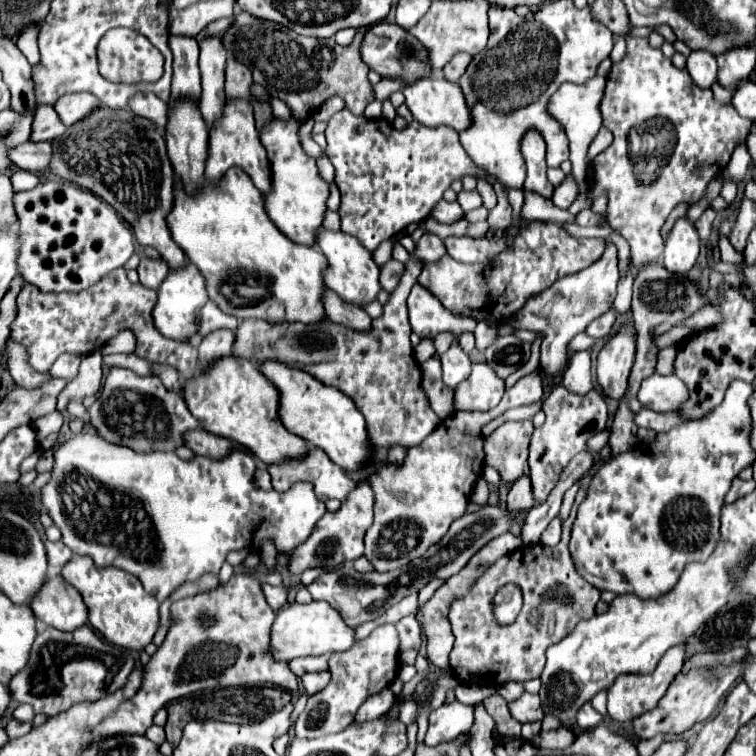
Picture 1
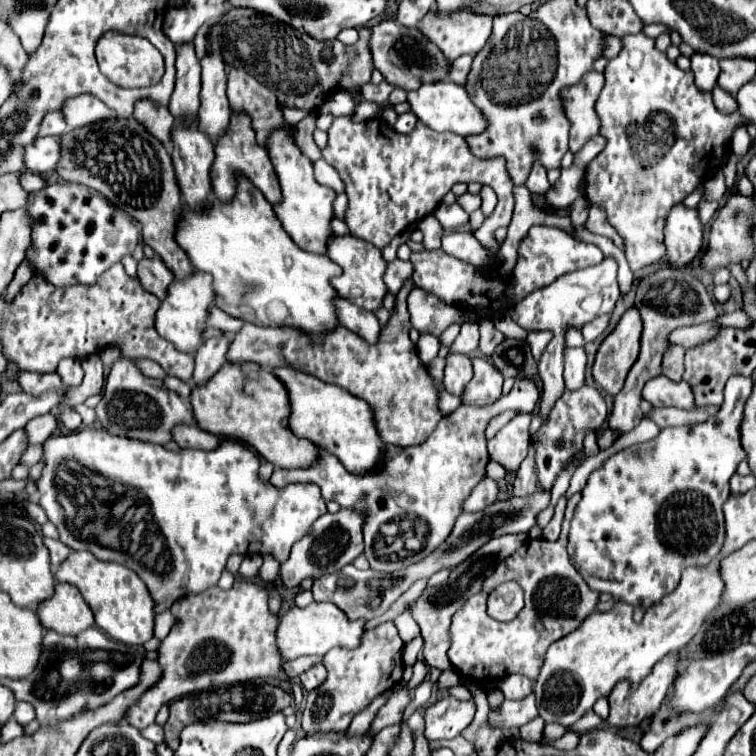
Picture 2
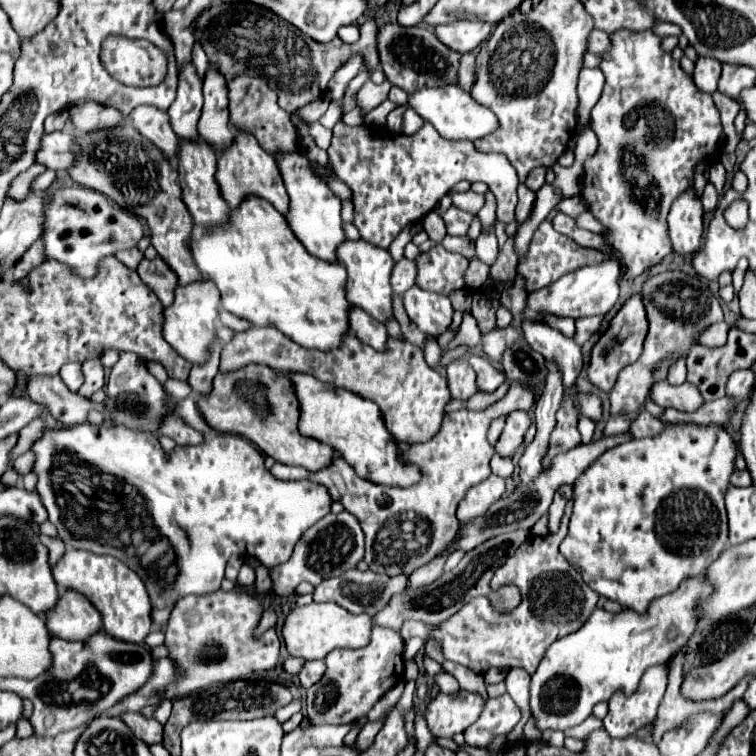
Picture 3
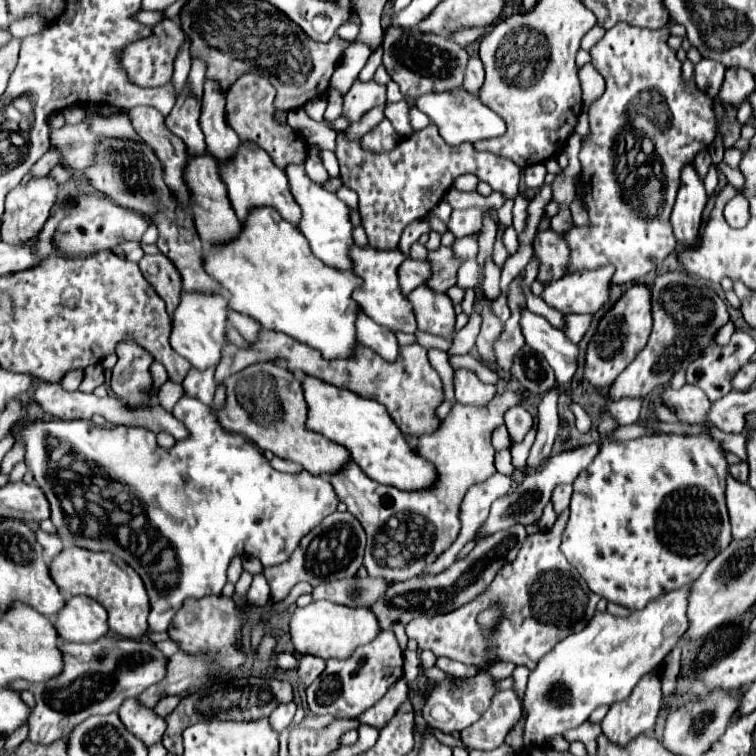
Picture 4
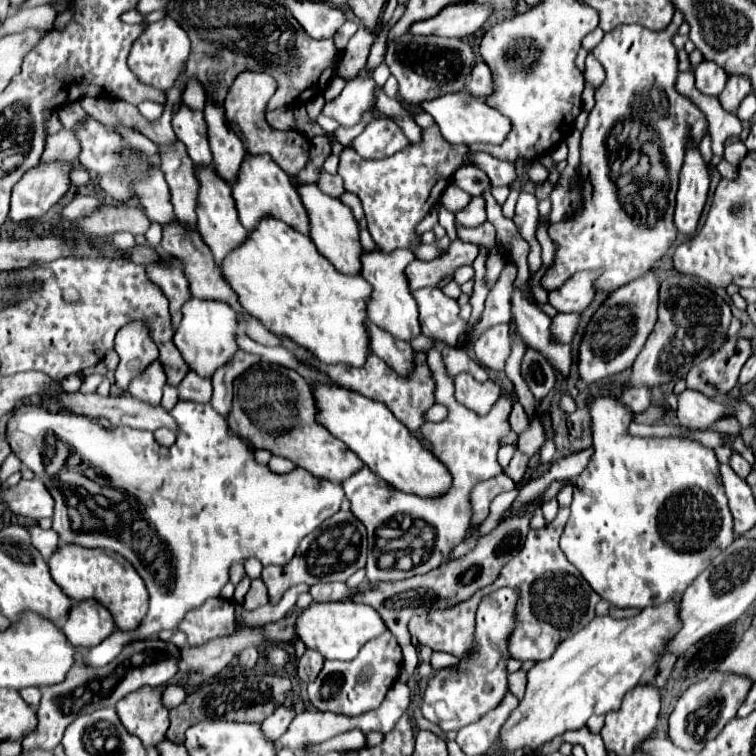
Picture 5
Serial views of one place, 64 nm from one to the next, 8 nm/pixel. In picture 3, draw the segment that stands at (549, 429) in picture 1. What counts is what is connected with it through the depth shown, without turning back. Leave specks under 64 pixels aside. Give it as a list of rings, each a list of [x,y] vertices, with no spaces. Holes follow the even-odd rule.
[[[576,392],[574,396],[566,396],[562,400],[560,410],[556,412],[556,426],[550,434],[548,452],[542,458],[542,470],[548,470],[558,450],[572,450],[580,446],[580,432],[578,432],[580,416],[586,416],[595,423],[600,422],[603,417],[602,400],[596,394],[584,392]]]

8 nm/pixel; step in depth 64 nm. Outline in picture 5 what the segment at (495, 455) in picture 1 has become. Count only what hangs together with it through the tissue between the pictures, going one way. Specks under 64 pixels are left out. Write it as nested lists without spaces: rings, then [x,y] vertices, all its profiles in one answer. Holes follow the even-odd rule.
[[[516,400],[514,406],[512,406],[512,412],[510,412],[510,416],[508,416],[508,422],[510,422],[510,426],[512,426],[512,430],[514,430],[516,434],[522,434],[522,432],[530,426],[530,418],[528,418],[526,410],[522,408],[522,404],[520,404],[518,400]]]

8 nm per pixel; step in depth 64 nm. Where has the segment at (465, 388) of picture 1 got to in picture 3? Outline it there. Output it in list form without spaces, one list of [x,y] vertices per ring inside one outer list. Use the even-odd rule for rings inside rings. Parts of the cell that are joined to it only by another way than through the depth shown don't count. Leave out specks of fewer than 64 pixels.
[[[470,356],[470,366],[476,370],[476,384],[480,386],[480,392],[492,394],[500,386],[500,370],[492,368],[492,364],[482,356]]]

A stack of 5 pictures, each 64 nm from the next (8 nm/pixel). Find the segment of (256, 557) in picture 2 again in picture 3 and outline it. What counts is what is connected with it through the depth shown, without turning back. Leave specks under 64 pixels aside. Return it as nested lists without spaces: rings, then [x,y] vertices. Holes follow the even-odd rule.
[[[244,562],[244,566],[240,568],[240,574],[238,574],[236,584],[244,586],[244,588],[248,588],[248,586],[254,584],[254,566],[250,562]]]

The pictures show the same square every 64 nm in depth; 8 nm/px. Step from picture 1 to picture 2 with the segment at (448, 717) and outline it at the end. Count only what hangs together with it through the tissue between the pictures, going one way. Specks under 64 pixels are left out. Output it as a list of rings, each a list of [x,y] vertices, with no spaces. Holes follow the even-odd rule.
[[[446,696],[426,708],[424,720],[426,720],[426,732],[424,736],[432,742],[438,738],[456,738],[464,728],[470,726],[474,718],[476,706],[474,700],[456,700],[452,696]]]

